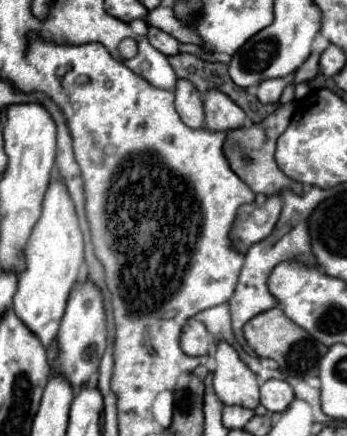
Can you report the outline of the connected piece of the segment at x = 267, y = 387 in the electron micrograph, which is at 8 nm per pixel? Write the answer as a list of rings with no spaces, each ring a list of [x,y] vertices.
[[[269,379],[261,385],[261,405],[265,405],[267,411],[271,411],[271,413],[285,411],[293,399],[295,399],[295,395],[287,381]]]

